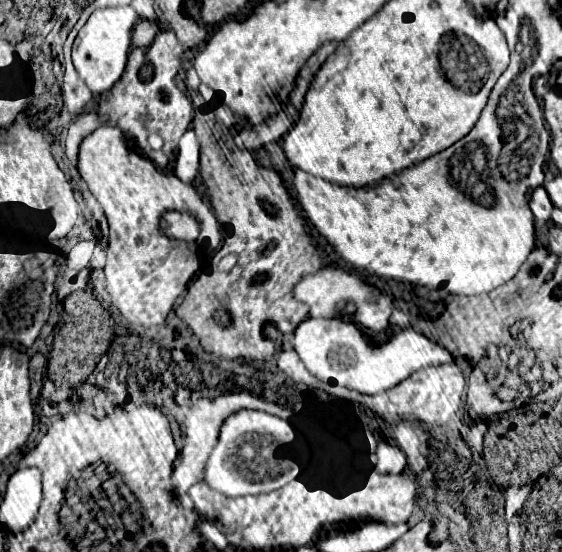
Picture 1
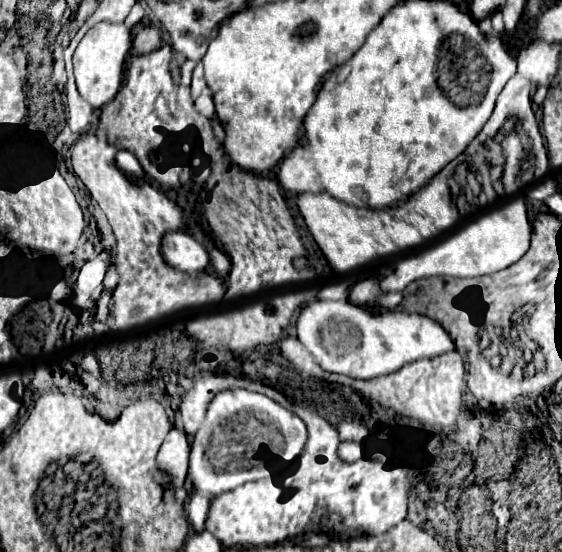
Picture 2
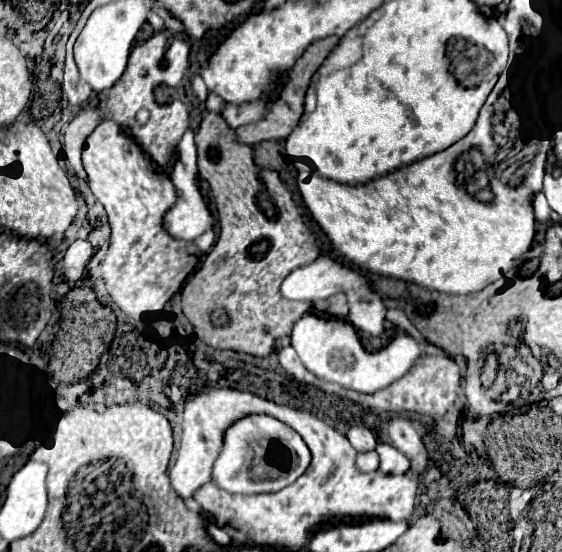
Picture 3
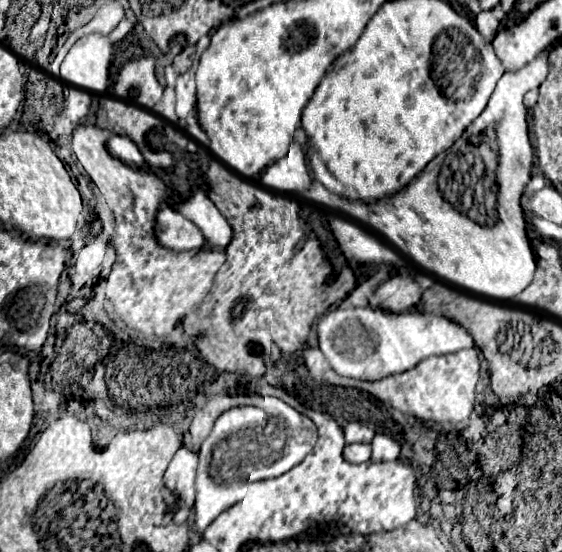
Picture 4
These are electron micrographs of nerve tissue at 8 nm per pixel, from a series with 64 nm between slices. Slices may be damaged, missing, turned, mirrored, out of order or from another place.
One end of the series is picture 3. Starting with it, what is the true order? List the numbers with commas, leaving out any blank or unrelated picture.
3, 1, 2, 4

